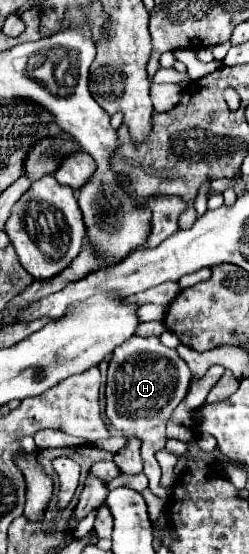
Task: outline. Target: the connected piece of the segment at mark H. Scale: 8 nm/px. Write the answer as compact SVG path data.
M131 336L113 352L109 362L107 418L117 430L123 430L143 442L143 474L149 478L149 490L161 500L167 500L167 490L161 488L161 466L155 460L155 452L165 446L165 424L175 406L179 406L179 402L187 396L189 384L191 372L185 360L177 354L177 350L163 346L155 336Z

